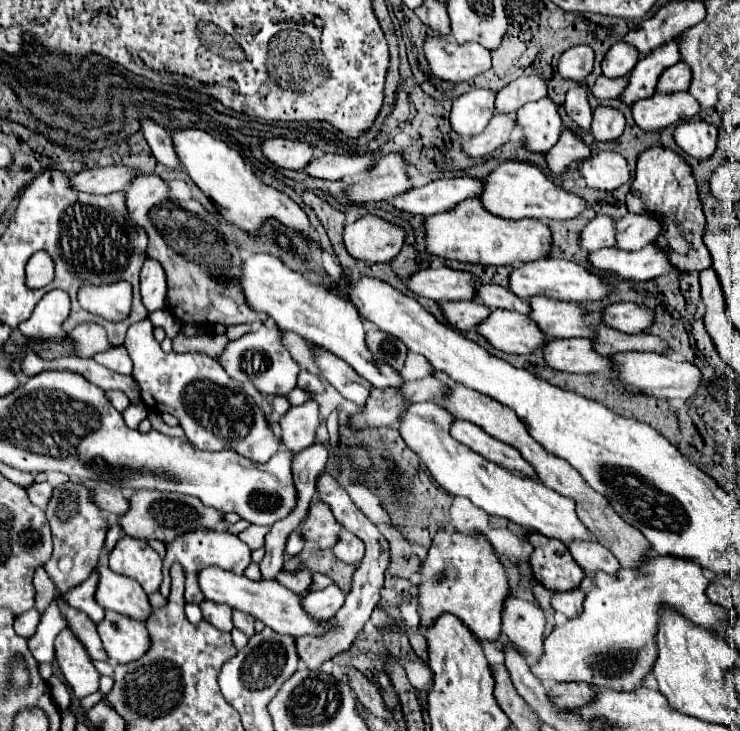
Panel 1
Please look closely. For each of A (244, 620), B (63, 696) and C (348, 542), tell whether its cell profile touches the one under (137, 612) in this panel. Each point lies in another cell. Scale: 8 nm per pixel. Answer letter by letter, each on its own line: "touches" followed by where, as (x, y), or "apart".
A: apart
B: apart
C: apart

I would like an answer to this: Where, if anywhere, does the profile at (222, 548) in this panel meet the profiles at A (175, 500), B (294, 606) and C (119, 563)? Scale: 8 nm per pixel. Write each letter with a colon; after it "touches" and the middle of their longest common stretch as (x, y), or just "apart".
A: touches (193, 529)
B: touches (215, 566)
C: touches (162, 574)

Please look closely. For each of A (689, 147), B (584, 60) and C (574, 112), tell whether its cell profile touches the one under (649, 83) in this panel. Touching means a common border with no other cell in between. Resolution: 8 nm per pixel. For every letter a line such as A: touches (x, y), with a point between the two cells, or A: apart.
A: apart
B: apart
C: apart

